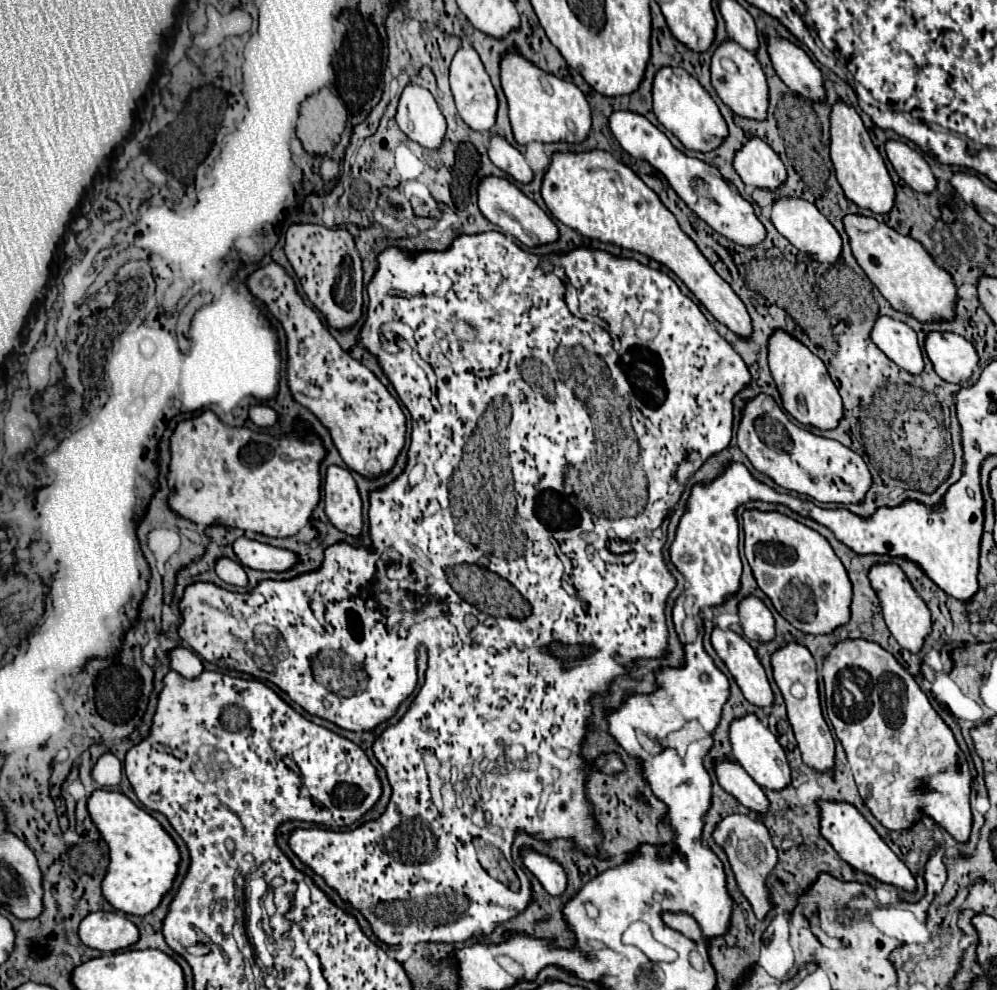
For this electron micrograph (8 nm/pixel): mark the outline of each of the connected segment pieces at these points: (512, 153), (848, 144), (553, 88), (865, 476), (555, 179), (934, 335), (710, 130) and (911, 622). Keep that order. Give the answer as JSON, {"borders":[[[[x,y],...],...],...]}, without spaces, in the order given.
{"borders":[[[[501,136],[491,138],[491,142],[489,142],[489,158],[497,168],[507,172],[517,182],[529,184],[533,180],[533,172],[531,172],[531,168],[527,164],[525,156],[517,148],[507,144]]],[[[839,102],[833,106],[831,110],[831,160],[833,160],[833,166],[835,166],[835,172],[837,172],[837,180],[841,184],[841,188],[845,190],[845,196],[855,202],[859,208],[865,208],[865,210],[871,210],[873,214],[889,214],[893,204],[895,204],[895,184],[887,172],[887,166],[885,166],[885,160],[881,158],[879,150],[873,146],[859,114],[855,112],[855,108]]],[[[507,54],[501,62],[501,84],[509,102],[509,120],[515,142],[527,146],[531,142],[569,142],[581,144],[591,130],[591,110],[585,94],[575,86],[551,74],[545,74],[519,54]]],[[[767,394],[747,402],[737,444],[757,472],[769,476],[777,486],[811,496],[821,504],[857,504],[871,488],[871,472],[857,452],[803,428],[799,428],[799,442],[795,442],[795,424]]],[[[593,150],[585,154],[555,154],[543,178],[541,196],[549,212],[565,226],[591,240],[609,242],[619,248],[641,252],[667,266],[683,280],[683,284],[715,316],[717,322],[725,324],[739,338],[751,336],[751,316],[741,298],[713,270],[695,242],[679,228],[677,220],[663,206],[657,194],[649,186],[645,186],[645,182],[637,178],[637,174],[629,166],[615,160],[609,152]]],[[[929,332],[925,350],[935,366],[935,372],[951,384],[969,382],[979,366],[979,356],[973,344],[953,332]]],[[[661,68],[653,82],[653,112],[657,120],[675,136],[687,150],[713,152],[729,136],[725,118],[707,90],[683,68]]],[[[877,564],[869,572],[869,580],[873,582],[873,590],[877,590],[877,596],[881,598],[883,616],[893,638],[913,654],[921,652],[925,638],[931,634],[931,612],[925,606],[925,602],[917,596],[903,570],[897,564]]]]}

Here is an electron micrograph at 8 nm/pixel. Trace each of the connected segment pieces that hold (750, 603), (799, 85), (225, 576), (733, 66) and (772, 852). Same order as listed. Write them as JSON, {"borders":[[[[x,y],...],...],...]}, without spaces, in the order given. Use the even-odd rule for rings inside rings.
{"borders":[[[[755,596],[741,600],[739,618],[749,640],[771,642],[775,638],[775,618],[769,608]]],[[[769,36],[767,46],[775,72],[795,94],[801,94],[813,102],[827,100],[823,74],[803,48],[797,48],[795,44],[777,36]]],[[[219,558],[215,564],[215,572],[227,584],[235,584],[235,586],[247,586],[249,584],[245,568],[239,562],[233,562],[229,558]]],[[[727,40],[723,46],[719,46],[713,54],[711,60],[711,84],[717,92],[717,96],[727,104],[737,116],[749,118],[749,120],[759,120],[763,122],[767,118],[767,108],[769,108],[769,88],[767,88],[767,78],[765,72],[755,58],[753,52],[737,46],[737,42]]],[[[731,814],[731,816],[723,818],[721,824],[717,824],[715,842],[727,852],[731,868],[733,868],[735,878],[737,878],[737,884],[739,884],[741,892],[745,894],[745,898],[749,900],[749,904],[753,906],[755,916],[765,920],[769,910],[773,910],[771,894],[769,894],[769,888],[767,888],[765,882],[767,882],[767,874],[777,864],[777,850],[775,850],[775,846],[771,842],[771,836],[769,836],[765,824],[761,820],[757,820],[757,818],[751,818],[751,816]],[[741,842],[745,842],[745,862],[743,862],[743,854],[741,854]]]]}

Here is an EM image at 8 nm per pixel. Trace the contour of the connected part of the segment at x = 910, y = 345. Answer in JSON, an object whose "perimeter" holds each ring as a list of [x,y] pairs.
{"perimeter":[[[879,316],[873,326],[871,340],[903,370],[911,374],[923,372],[923,348],[917,340],[915,330],[905,322],[893,320],[889,316]]]}

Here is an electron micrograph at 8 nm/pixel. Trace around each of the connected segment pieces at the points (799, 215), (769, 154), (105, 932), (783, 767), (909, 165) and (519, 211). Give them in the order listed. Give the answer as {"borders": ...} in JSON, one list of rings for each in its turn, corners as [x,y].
{"borders":[[[[781,198],[773,204],[771,222],[797,250],[805,252],[813,260],[829,262],[829,264],[835,264],[839,260],[841,248],[843,248],[841,236],[835,230],[835,226],[811,202],[805,202],[801,198]]],[[[759,138],[749,140],[735,154],[735,170],[751,188],[777,190],[787,180],[787,170],[781,158]]],[[[93,912],[81,922],[79,936],[89,948],[117,952],[133,946],[139,940],[139,930],[121,912]]],[[[747,714],[745,718],[733,720],[731,724],[731,746],[735,760],[743,766],[743,770],[765,790],[785,790],[791,784],[791,770],[785,752],[781,752],[781,744],[777,738],[765,728],[765,724],[753,716]]],[[[889,140],[885,144],[885,150],[887,150],[887,158],[889,162],[893,164],[895,172],[917,192],[921,194],[931,194],[935,192],[937,188],[937,178],[935,174],[931,172],[929,164],[925,162],[925,158],[909,148],[907,144],[903,142],[895,142],[895,140]]],[[[489,176],[479,184],[479,208],[489,222],[497,224],[503,230],[503,234],[515,236],[527,248],[535,248],[535,246],[543,246],[559,240],[557,224],[531,198],[527,198],[513,182],[505,178]]]]}

